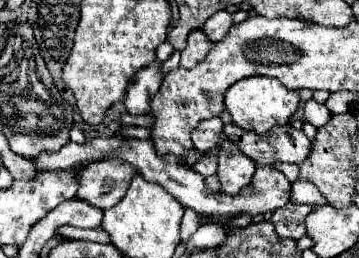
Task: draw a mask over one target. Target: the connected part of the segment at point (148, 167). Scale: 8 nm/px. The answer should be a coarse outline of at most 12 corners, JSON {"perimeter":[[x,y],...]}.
{"perimeter":[[94,137],[34,157],[40,171],[130,163],[198,215],[260,215],[288,203],[290,181],[256,167],[238,195],[154,141]]}

